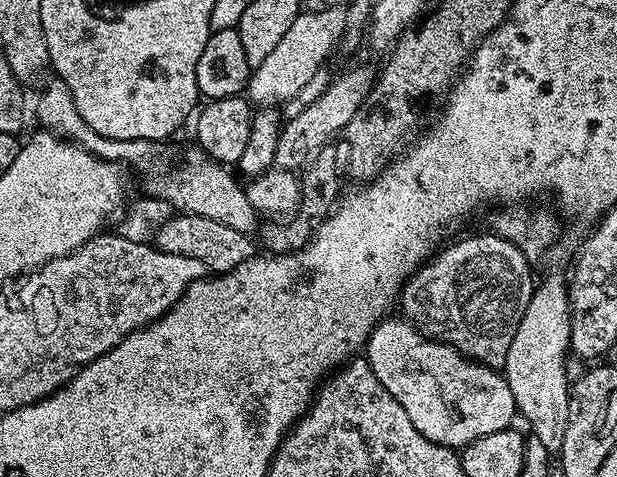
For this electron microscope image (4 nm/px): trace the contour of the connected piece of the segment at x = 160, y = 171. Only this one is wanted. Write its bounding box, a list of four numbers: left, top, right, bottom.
[38,77,260,236]

